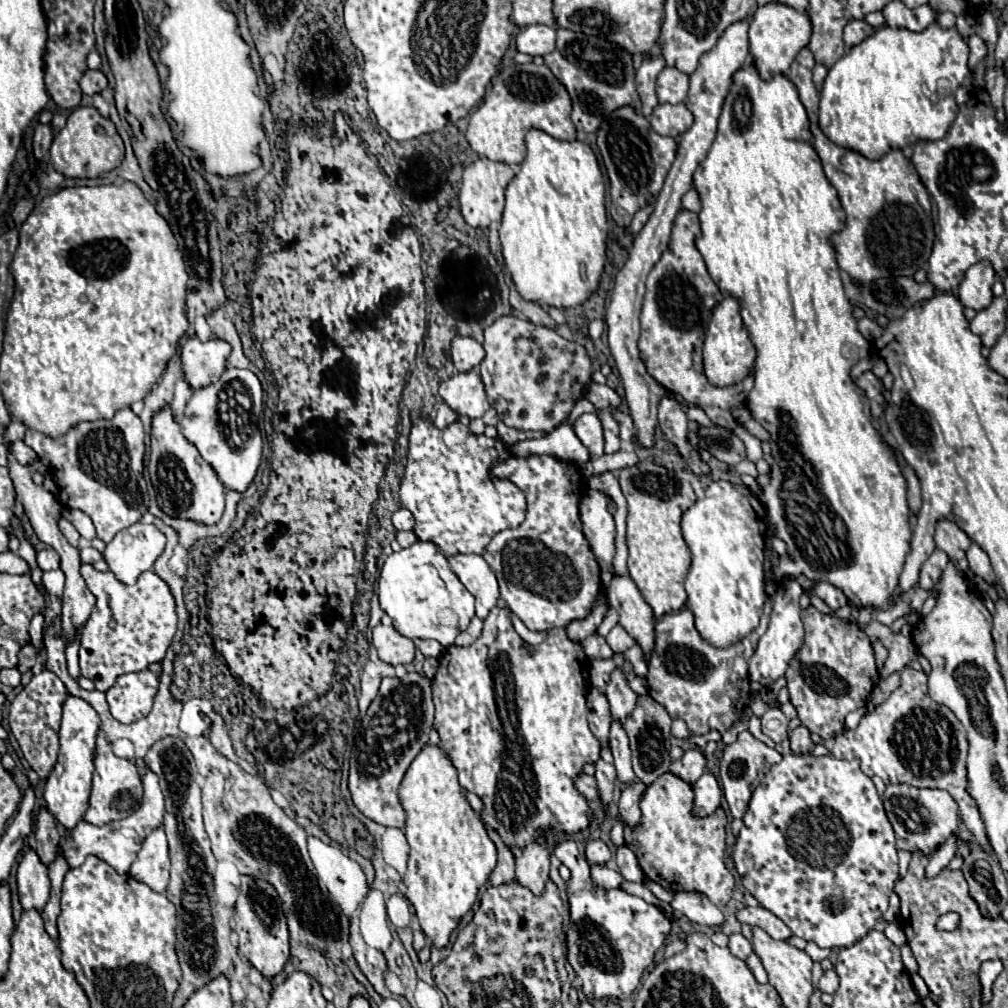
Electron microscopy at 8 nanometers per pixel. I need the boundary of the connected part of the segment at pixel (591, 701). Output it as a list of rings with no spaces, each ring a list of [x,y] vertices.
[[[596,687],[588,693],[588,723],[594,737],[600,741],[602,747],[608,747],[608,731],[610,731],[610,703],[602,691]]]

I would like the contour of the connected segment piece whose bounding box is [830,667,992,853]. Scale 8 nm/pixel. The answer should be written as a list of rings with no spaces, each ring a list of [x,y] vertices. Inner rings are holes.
[[[904,667],[900,669],[900,677],[900,687],[872,713],[866,713],[854,731],[844,729],[836,737],[830,753],[836,759],[858,759],[868,777],[878,775],[886,785],[906,783],[912,787],[946,789],[958,801],[962,823],[974,835],[976,843],[986,853],[992,853],[978,805],[966,791],[968,739],[962,723],[946,705],[930,699],[926,685],[928,677],[924,671]]]

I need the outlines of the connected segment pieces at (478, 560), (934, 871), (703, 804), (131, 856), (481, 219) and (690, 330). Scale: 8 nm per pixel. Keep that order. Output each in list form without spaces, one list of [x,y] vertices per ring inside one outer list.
[[[454,555],[448,557],[448,561],[452,571],[462,581],[462,585],[474,595],[476,615],[484,621],[500,597],[494,571],[480,555]]]
[[[948,839],[948,843],[940,847],[940,851],[936,851],[936,855],[926,865],[926,873],[924,873],[926,877],[936,877],[948,865],[948,861],[954,857],[952,847],[954,847],[954,839]]]
[[[704,773],[694,785],[692,785],[696,799],[694,799],[694,813],[700,817],[712,815],[722,799],[722,789],[712,773]]]
[[[146,771],[142,775],[142,783],[144,783],[144,797],[142,797],[142,805],[136,813],[132,813],[128,819],[116,821],[116,823],[108,823],[104,827],[96,827],[92,823],[78,823],[78,827],[74,831],[70,831],[70,839],[68,841],[60,841],[64,855],[68,859],[70,867],[78,867],[80,863],[84,863],[84,859],[88,855],[96,855],[102,861],[106,861],[108,865],[112,865],[120,875],[128,875],[130,865],[136,861],[136,855],[142,847],[142,841],[162,823],[164,817],[164,795],[158,787],[158,777],[152,771]]]
[[[486,157],[476,159],[474,163],[470,163],[464,169],[458,201],[460,201],[460,209],[462,209],[462,215],[464,215],[464,219],[466,219],[468,225],[486,229],[490,223],[502,219],[504,191],[506,191],[506,185],[514,179],[514,175],[516,173],[514,173],[514,169],[510,165],[500,163],[500,161],[490,161]]]
[[[680,209],[674,225],[672,225],[672,237],[668,243],[668,249],[662,253],[660,261],[652,267],[648,279],[646,279],[646,295],[640,315],[640,339],[638,339],[638,351],[640,359],[646,363],[648,373],[668,391],[678,393],[684,397],[684,401],[694,403],[706,411],[706,415],[722,427],[734,429],[736,435],[746,445],[746,457],[756,463],[764,457],[760,449],[760,441],[750,435],[740,423],[734,421],[730,415],[730,407],[742,405],[746,395],[750,393],[754,385],[754,377],[748,375],[738,385],[730,387],[714,387],[708,383],[704,369],[702,369],[702,345],[704,345],[704,331],[710,323],[714,307],[724,299],[716,283],[706,271],[704,259],[698,253],[694,241],[696,235],[700,235],[700,221],[696,213],[690,213],[686,209]]]

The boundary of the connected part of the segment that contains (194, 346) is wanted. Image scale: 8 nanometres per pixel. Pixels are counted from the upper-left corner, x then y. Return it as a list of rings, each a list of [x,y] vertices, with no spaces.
[[[198,337],[184,341],[180,349],[184,379],[190,389],[202,389],[216,383],[226,369],[226,359],[230,355],[230,345],[222,339],[212,339],[202,343]]]

